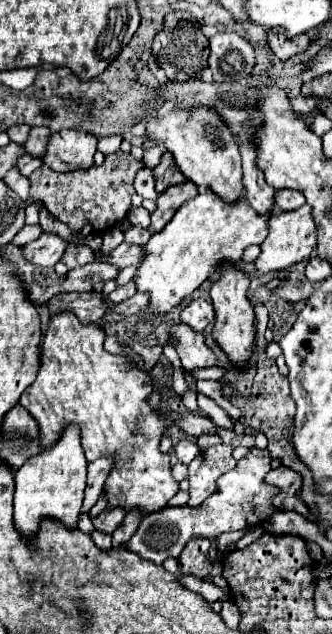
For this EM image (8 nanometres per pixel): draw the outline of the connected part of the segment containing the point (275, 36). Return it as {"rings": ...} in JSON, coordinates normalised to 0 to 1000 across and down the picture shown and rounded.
{"rings":[[[813,46],[807,49],[807,71],[819,77],[819,84],[861,96],[898,84],[916,84],[934,71],[934,62],[922,55],[904,55],[904,58],[855,58],[855,49],[849,46]]]}

